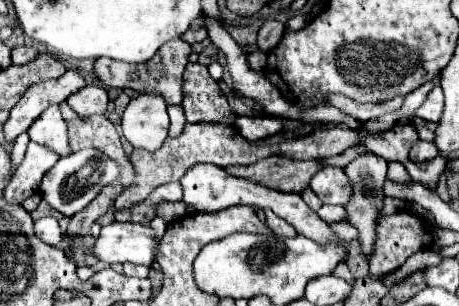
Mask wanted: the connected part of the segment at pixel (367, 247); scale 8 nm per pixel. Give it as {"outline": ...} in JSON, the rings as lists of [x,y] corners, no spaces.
{"outline":[[[365,154],[361,158],[355,158],[351,164],[347,164],[345,174],[351,180],[353,190],[355,190],[355,196],[345,206],[347,220],[361,232],[359,240],[363,244],[363,252],[369,256],[373,250],[373,240],[375,240],[375,222],[381,218],[379,210],[383,204],[383,182],[385,182],[385,174],[387,174],[387,162],[375,154]]]}

